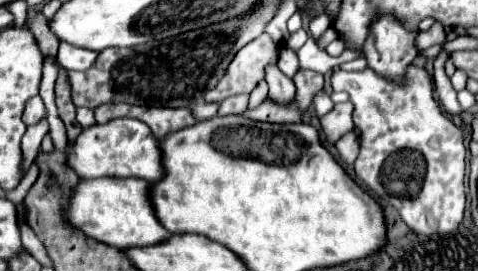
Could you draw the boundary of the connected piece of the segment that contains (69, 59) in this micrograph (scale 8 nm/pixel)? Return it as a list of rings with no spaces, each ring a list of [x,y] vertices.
[[[59,43],[59,51],[57,51],[57,61],[63,69],[69,71],[85,71],[87,67],[91,67],[91,63],[95,61],[97,53],[95,51],[85,51],[79,47],[71,47],[69,43]]]

